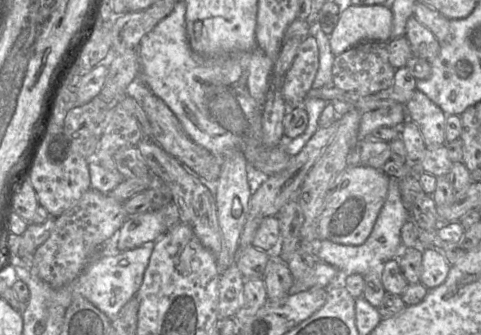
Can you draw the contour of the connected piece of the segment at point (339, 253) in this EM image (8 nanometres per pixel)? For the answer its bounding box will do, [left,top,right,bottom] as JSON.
[316,177,411,276]

